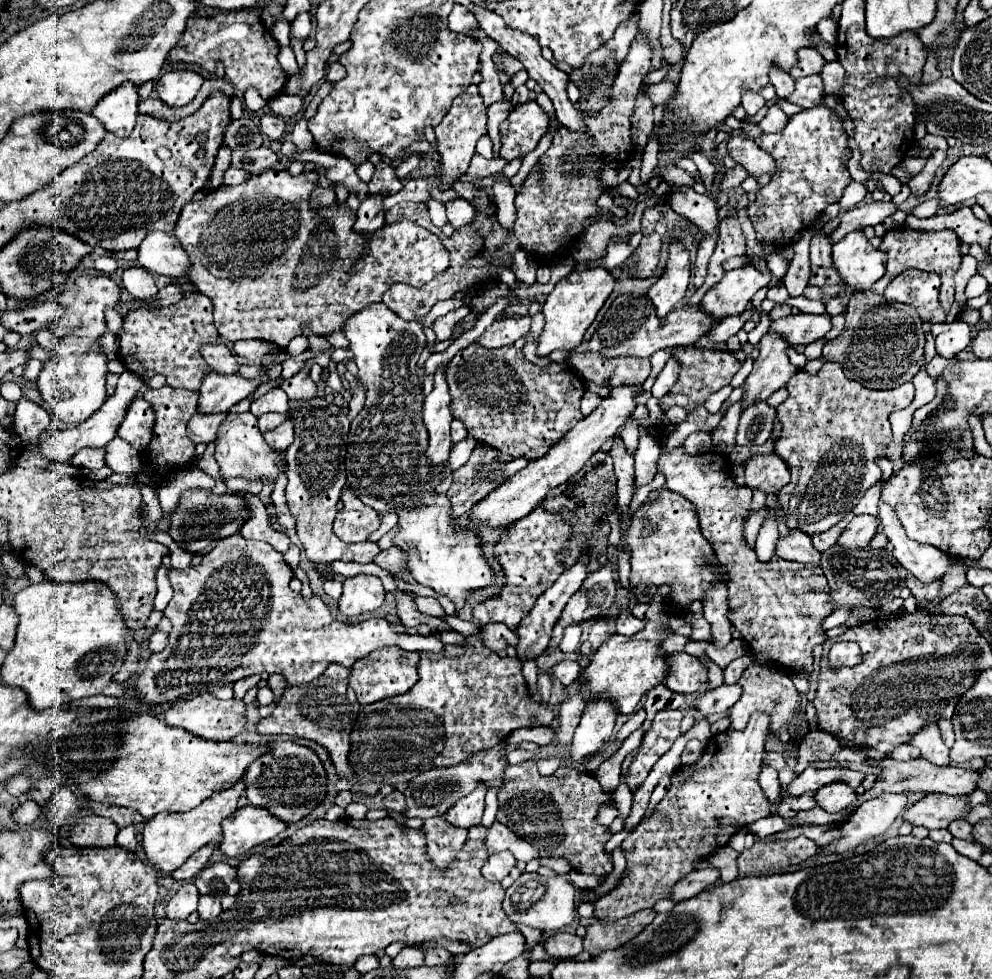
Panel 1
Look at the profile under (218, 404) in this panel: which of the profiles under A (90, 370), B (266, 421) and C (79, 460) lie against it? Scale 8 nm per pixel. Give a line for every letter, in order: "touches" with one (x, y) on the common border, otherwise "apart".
A: apart
B: apart
C: apart

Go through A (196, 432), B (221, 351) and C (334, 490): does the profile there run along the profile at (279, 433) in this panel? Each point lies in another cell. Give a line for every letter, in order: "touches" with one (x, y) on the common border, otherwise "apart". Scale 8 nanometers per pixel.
A: apart
B: apart
C: touches (294, 432)

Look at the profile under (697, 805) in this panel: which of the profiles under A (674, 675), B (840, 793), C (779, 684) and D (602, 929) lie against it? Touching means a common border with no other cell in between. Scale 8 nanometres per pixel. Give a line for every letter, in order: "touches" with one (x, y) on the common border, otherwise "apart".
A: apart
B: apart
C: touches (750, 718)
D: touches (627, 915)

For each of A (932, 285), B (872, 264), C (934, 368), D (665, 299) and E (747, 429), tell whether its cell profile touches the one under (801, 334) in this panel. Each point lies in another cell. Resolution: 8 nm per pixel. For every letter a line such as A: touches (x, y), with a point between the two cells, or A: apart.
A: apart
B: apart
C: apart
D: apart
E: apart

